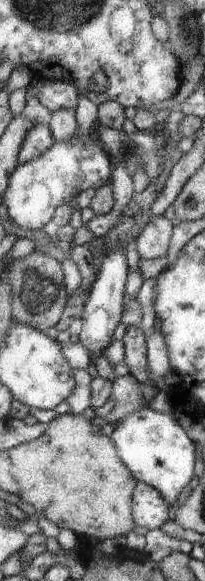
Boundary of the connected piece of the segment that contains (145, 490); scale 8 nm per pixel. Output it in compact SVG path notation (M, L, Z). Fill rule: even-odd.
M138 482L134 495L135 524L141 532L161 529L169 520L166 498L150 485Z

